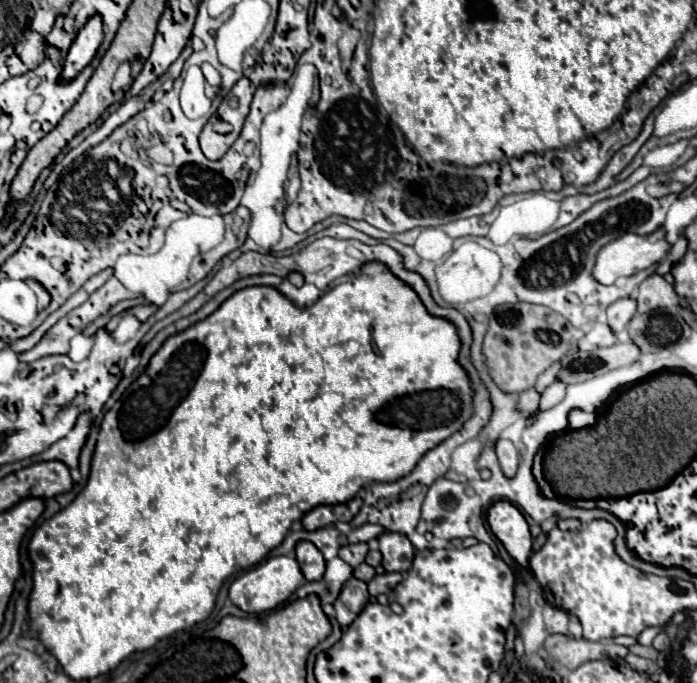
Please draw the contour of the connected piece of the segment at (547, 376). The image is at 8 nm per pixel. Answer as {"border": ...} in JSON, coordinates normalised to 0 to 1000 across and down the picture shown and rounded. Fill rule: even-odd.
{"border":[[[799,529],[786,539],[769,561],[769,571],[776,577],[786,565],[793,562],[806,540],[805,529]]]}

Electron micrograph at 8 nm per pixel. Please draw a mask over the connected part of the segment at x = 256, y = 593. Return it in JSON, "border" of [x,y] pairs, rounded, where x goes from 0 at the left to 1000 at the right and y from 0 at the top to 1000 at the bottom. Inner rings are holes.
{"border":[[[390,814],[330,855],[330,878],[350,896],[382,896],[413,878],[416,870],[425,867],[436,852],[439,846],[419,814]]]}

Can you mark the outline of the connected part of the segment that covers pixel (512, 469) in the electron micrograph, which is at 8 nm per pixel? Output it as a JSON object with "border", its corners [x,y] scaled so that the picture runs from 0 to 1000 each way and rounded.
{"border":[[[714,644],[712,665],[714,665],[717,679],[723,679],[723,697],[740,697],[740,685],[746,679],[746,671],[743,671],[743,659],[735,653],[735,647]]]}

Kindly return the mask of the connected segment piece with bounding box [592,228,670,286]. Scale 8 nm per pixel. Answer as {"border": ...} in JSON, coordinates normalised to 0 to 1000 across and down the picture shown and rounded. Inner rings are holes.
{"border":[[[944,335],[935,348],[915,343],[895,343],[872,354],[855,372],[855,387],[849,404],[855,413],[875,419],[890,404],[907,404],[918,395],[933,392],[938,384],[950,381],[961,363],[956,354],[956,340]]]}

